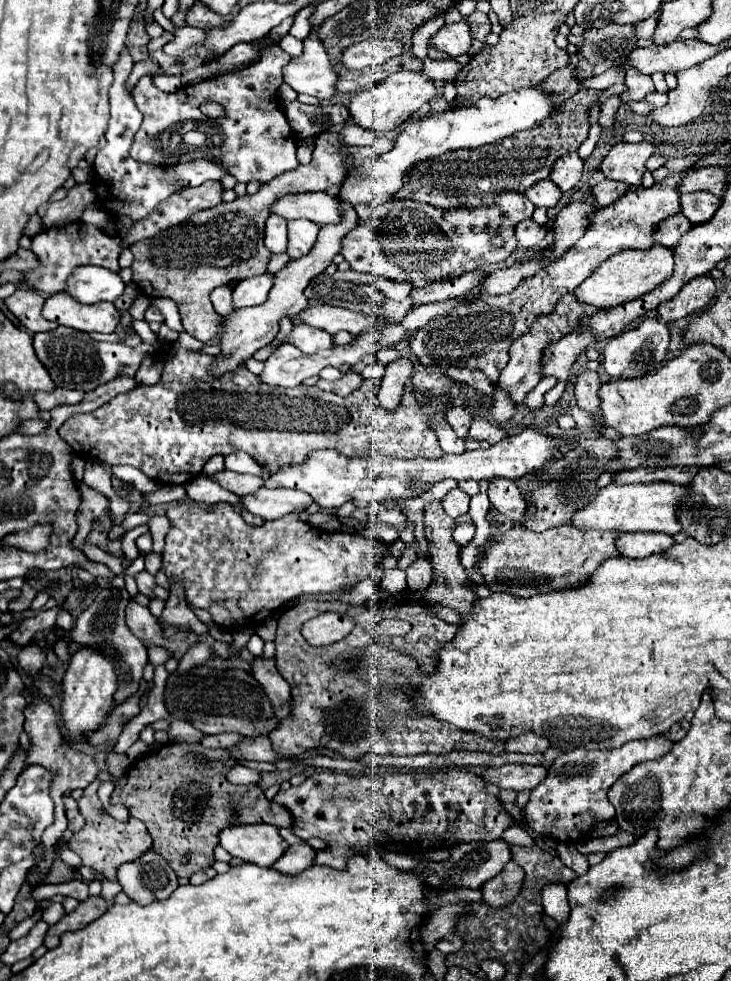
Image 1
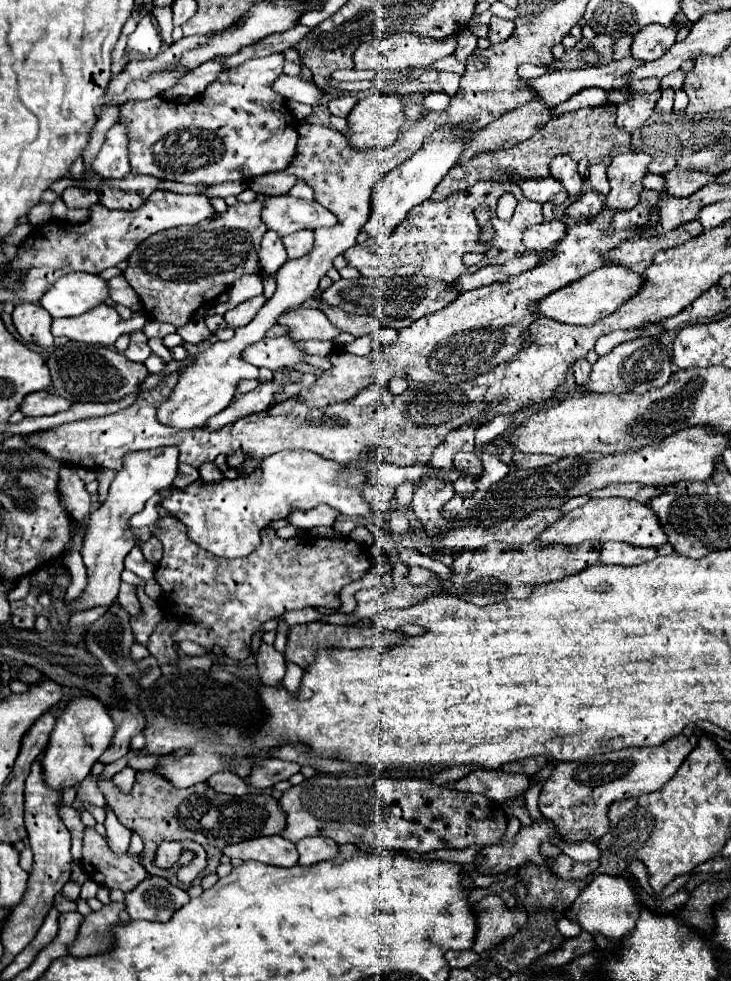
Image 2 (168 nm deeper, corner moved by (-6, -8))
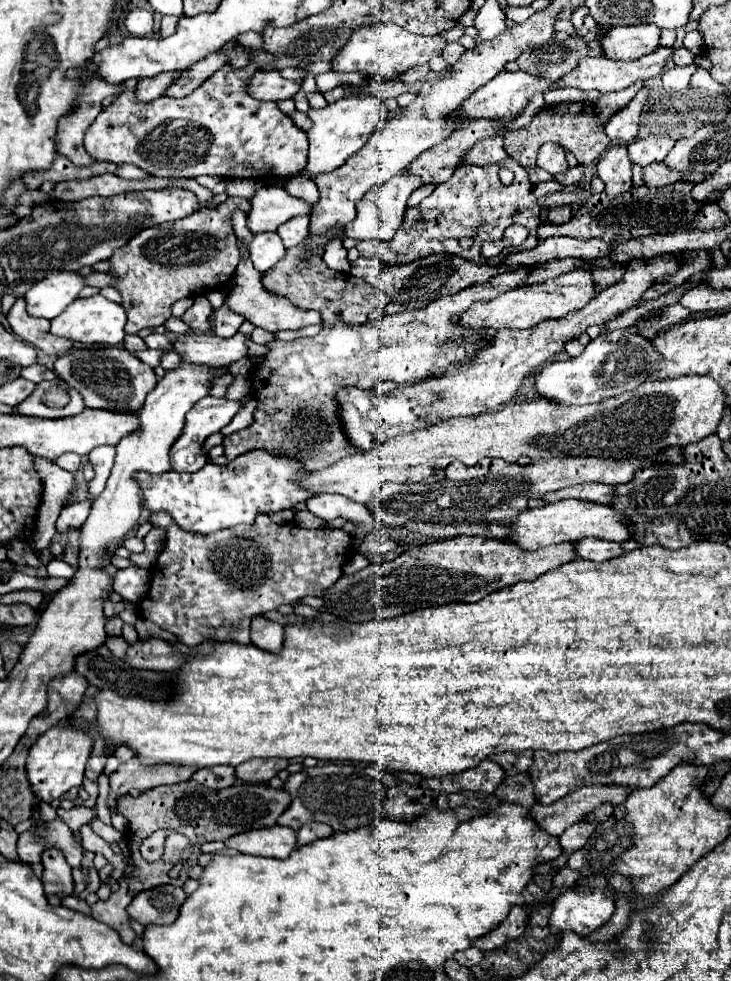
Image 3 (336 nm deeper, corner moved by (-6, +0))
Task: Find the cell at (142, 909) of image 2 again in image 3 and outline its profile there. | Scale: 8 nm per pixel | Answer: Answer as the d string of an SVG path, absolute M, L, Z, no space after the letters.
M164 888L140 892L128 906L128 914L142 926L172 924L180 914L180 906L184 904L186 894L180 888Z

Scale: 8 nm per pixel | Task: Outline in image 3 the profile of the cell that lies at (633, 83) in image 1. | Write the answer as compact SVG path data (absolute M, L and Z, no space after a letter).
M642 88L634 100L624 106L620 112L616 112L608 124L604 126L604 132L608 132L610 140L620 140L620 142L632 142L638 134L638 124L640 124L640 112L646 100L648 88Z

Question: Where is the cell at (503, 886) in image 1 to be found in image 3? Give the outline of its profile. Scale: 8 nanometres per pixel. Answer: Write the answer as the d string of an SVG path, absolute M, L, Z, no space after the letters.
M512 908L512 912L508 914L508 918L498 926L494 928L492 932L484 934L482 938L476 938L474 940L474 946L480 948L482 952L488 952L488 950L496 950L500 946L504 946L506 942L518 938L522 932L524 932L524 924L526 924L526 912L522 908Z

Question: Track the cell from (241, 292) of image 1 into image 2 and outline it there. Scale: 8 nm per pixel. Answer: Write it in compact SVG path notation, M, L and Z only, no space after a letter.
M254 296L254 298L250 298L250 300L246 300L246 302L238 304L236 308L228 310L228 312L224 314L224 318L226 318L228 326L230 326L230 328L238 328L238 326L248 324L248 322L256 316L256 312L262 308L264 300L266 300L264 296Z

